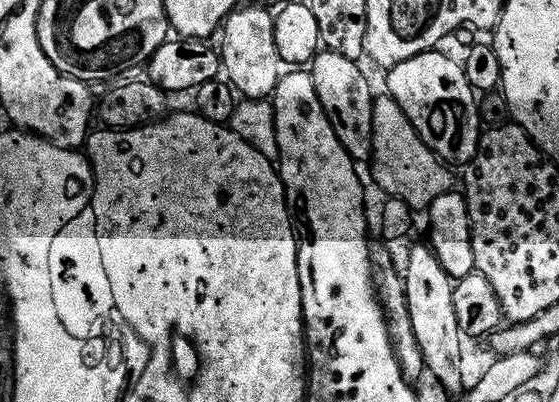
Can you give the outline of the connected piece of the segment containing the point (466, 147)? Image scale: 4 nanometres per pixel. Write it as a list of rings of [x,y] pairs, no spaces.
[[[428,51],[413,59],[405,59],[401,63],[397,63],[397,67],[389,70],[386,77],[386,92],[401,107],[401,111],[405,111],[409,123],[413,123],[413,127],[419,132],[419,138],[435,152],[440,161],[450,163],[452,166],[463,167],[475,158],[481,136],[479,101],[463,66],[458,65],[445,54]]]

